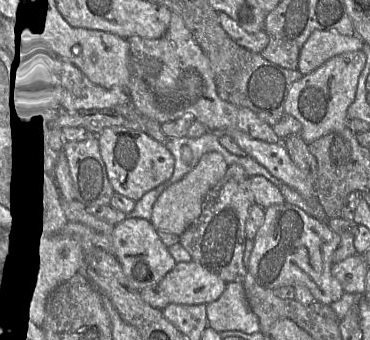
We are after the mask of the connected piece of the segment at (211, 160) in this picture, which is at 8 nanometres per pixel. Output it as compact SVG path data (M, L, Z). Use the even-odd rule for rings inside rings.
M208 152L202 155L192 171L168 187L156 200L151 216L155 229L180 236L199 217L207 194L221 181L227 168L220 153Z

